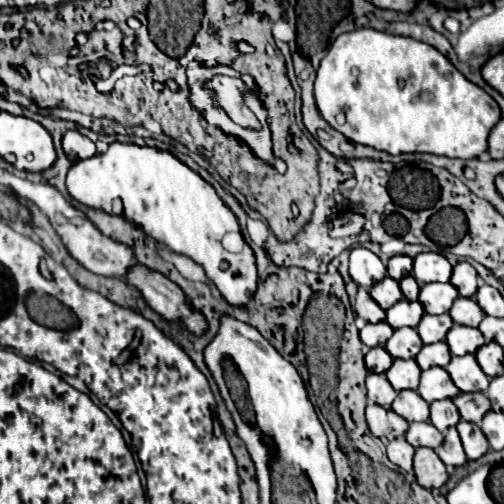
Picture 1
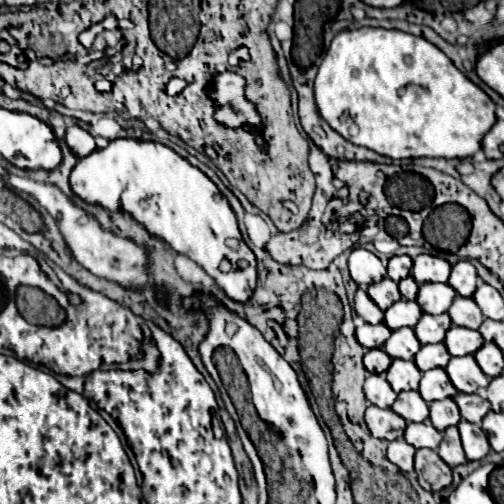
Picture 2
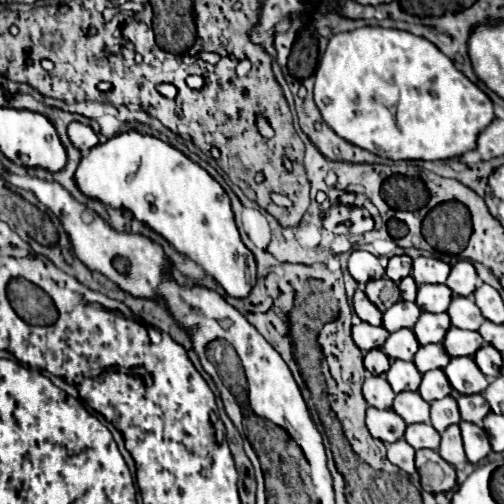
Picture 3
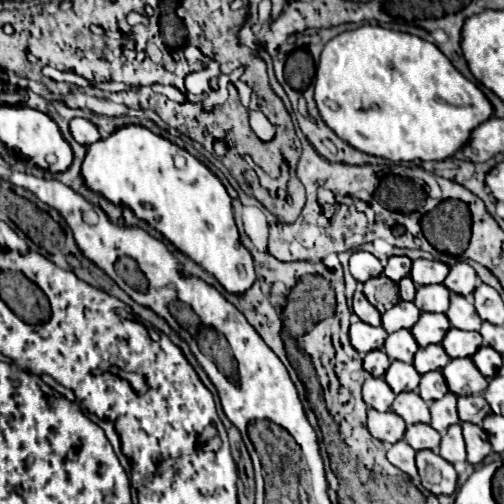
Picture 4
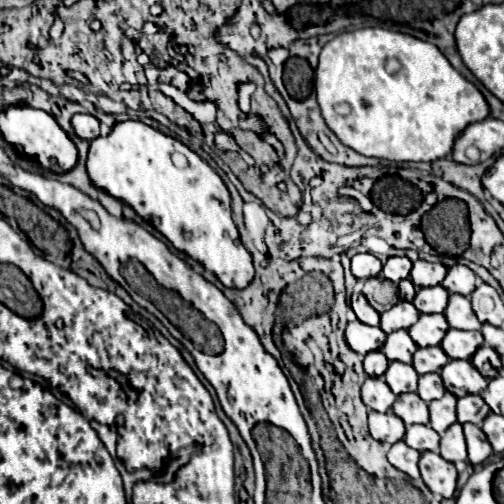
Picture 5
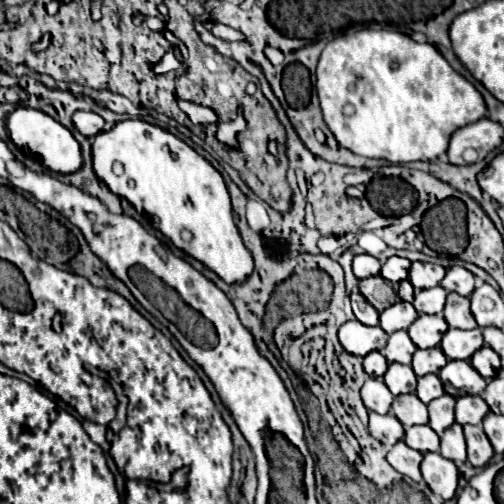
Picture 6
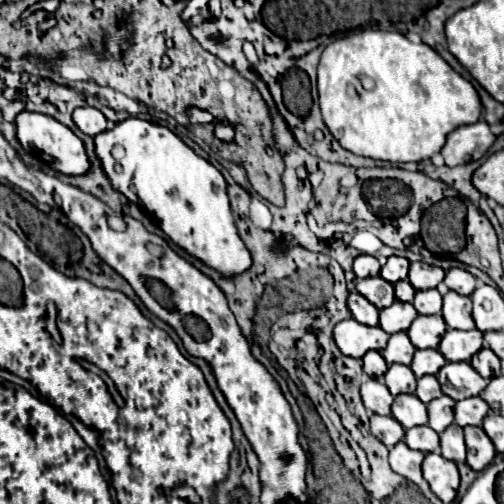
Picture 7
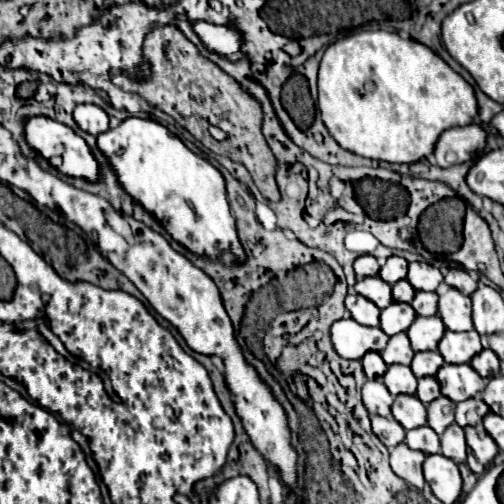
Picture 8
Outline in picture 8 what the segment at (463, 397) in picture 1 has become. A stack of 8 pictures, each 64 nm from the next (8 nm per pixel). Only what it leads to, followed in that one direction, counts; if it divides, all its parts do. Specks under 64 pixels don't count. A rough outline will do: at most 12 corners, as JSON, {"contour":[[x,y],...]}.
{"contour":[[484,400],[456,404],[456,424],[476,426],[490,412]]}

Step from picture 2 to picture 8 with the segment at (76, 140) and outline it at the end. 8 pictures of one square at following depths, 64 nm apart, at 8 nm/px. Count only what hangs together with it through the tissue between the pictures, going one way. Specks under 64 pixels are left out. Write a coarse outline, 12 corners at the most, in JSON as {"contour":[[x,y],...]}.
{"contour":[[78,104],[74,120],[98,136],[110,128],[110,116],[96,104]]}

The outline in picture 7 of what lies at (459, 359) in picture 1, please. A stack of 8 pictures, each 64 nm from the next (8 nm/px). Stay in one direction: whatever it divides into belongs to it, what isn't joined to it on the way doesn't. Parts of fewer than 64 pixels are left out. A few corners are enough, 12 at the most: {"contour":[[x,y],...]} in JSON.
{"contour":[[468,362],[446,364],[436,378],[456,402],[488,386]]}

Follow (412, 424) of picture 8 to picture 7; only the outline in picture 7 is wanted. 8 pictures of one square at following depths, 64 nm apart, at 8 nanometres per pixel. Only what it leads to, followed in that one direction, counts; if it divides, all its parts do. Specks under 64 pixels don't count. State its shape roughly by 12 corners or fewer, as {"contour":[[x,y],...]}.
{"contour":[[416,394],[396,396],[392,414],[404,430],[428,422]]}

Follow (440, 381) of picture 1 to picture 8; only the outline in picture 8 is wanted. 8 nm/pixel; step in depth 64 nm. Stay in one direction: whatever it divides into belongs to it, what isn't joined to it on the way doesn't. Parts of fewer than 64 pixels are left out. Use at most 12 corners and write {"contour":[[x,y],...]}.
{"contour":[[434,376],[418,380],[422,404],[440,398],[440,386]]}

